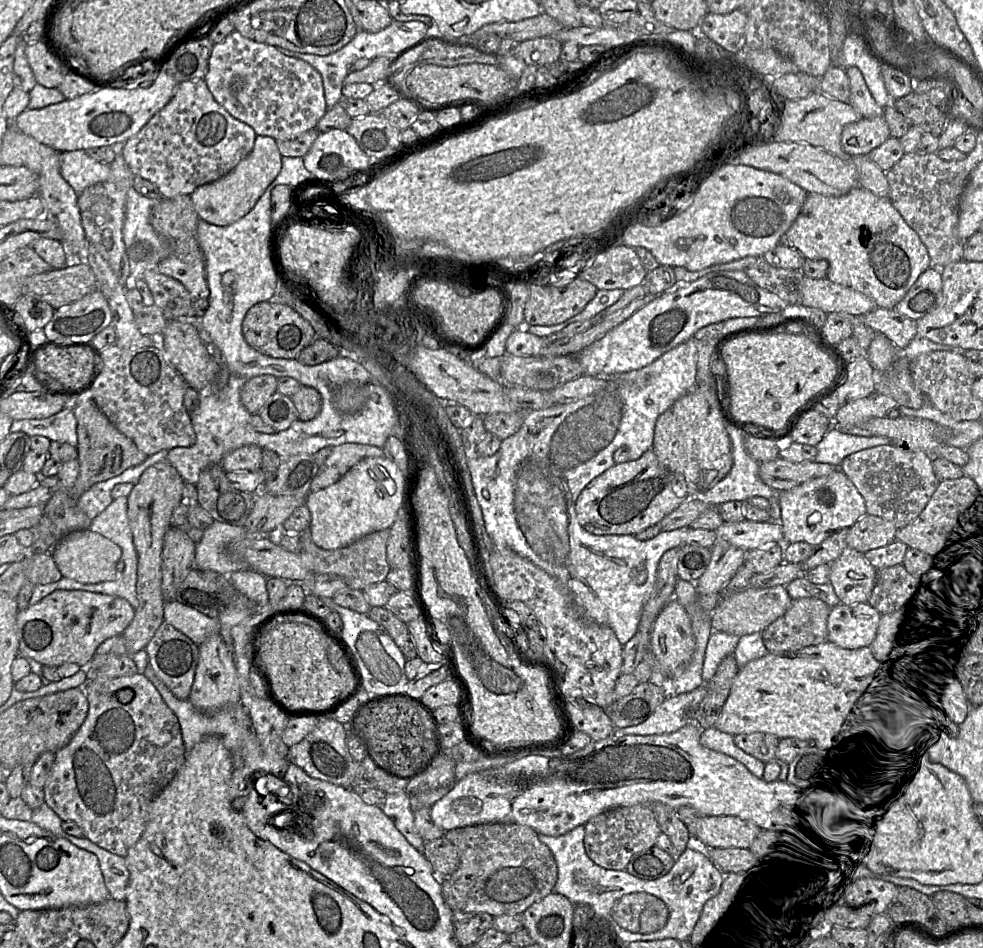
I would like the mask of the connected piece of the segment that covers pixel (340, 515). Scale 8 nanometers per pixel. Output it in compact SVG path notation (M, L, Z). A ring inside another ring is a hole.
M382 457L363 458L353 465L337 482L309 492L305 504L311 512L310 532L314 543L325 550L346 547L362 537L384 529L390 529L400 512L405 511L406 482L404 474L389 459Z

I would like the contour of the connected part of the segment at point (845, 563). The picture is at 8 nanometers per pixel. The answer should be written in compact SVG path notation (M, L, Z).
M847 549L831 563L830 583L841 603L854 605L868 602L875 585L877 569L865 558L864 553Z

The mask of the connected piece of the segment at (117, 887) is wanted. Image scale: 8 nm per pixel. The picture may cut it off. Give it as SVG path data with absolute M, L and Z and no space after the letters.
M66 834L65 839L76 847L93 853L98 858L110 898L125 902L129 882L129 871L125 858L99 847L87 838L75 838Z

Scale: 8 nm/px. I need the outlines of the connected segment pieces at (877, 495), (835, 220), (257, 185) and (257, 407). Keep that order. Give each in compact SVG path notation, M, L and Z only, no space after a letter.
M885 444L846 456L839 469L864 498L867 514L884 518L899 529L911 523L923 511L938 487L939 480L932 460L930 453Z
M861 186L840 197L807 194L800 213L779 244L797 250L805 259L826 260L829 264L827 279L863 293L874 301L876 307L885 309L894 309L918 277L931 267L925 245L894 208L889 197L878 197Z
M257 135L252 151L230 172L216 181L197 187L190 194L198 217L209 224L228 226L245 216L280 173L282 158L274 138Z
M268 374L258 375L245 381L240 391L240 400L251 415L257 414L277 391L277 382L277 377Z

